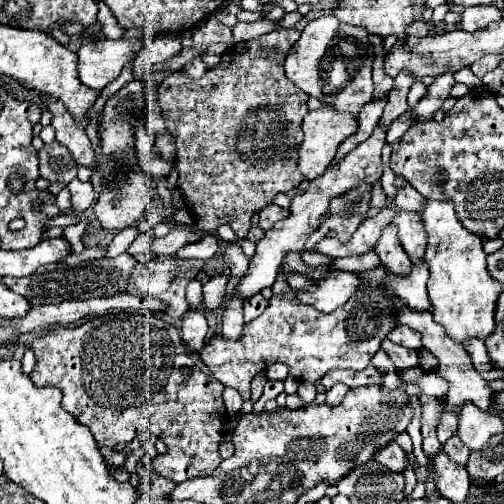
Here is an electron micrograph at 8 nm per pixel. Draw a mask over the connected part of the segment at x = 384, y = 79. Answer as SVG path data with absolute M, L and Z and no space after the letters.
M370 35L370 43L376 47L376 61L374 61L374 97L386 97L392 89L392 79L388 75L384 75L382 71L382 59L384 59L384 53L382 53L382 39L376 37L376 35Z

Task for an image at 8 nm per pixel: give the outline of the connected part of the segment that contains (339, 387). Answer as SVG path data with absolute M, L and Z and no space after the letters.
M336 383L332 389L328 389L326 391L326 403L328 405L338 405L338 403L342 403L342 399L346 397L346 393L348 393L348 385L342 385L342 383Z

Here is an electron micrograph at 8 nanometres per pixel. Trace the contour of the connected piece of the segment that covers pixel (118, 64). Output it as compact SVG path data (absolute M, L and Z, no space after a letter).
M100 39L78 49L78 77L96 91L114 81L134 51L142 49L138 39Z

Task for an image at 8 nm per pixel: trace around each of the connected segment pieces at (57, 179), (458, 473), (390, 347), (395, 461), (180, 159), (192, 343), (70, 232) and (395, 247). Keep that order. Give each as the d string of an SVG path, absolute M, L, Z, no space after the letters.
M58 141L44 145L38 151L40 157L40 177L44 177L50 183L62 183L68 185L72 179L76 179L76 161L70 157L70 151L64 145L58 145Z
M438 453L434 457L434 469L436 469L436 487L440 495L452 503L462 503L468 497L470 487L470 477L466 469L450 461L444 453Z
M386 339L382 341L382 349L384 349L384 351L388 353L388 357L394 361L394 365L396 365L398 371L418 365L418 351L414 351L414 349L406 349L406 347L394 345L392 341L386 341Z
M390 441L390 445L384 445L382 449L378 449L378 453L374 453L374 459L386 465L390 471L404 471L406 467L404 451L396 441Z
M280 29L252 41L232 45L218 67L204 73L202 79L190 79L176 71L160 85L160 107L168 133L174 137L178 171L178 189L184 195L186 209L196 217L196 229L214 233L218 225L230 225L238 239L246 239L252 215L270 205L274 195L288 193L304 177L298 173L298 145L302 143L302 119L308 113L308 95L284 75L284 59L290 47L298 41L300 31Z
M190 309L184 317L182 317L182 339L184 343L192 349L192 351L200 351L204 347L204 339L208 333L208 323L202 311L198 309Z
M82 220L75 225L63 227L63 237L70 241L70 245L72 245L72 253L81 253L83 251L84 244L81 236L87 226L88 222L86 220Z
M392 225L386 227L386 231L382 233L382 239L374 247L374 251L378 253L386 271L392 271L394 275L398 275L402 279L406 279L406 275L412 273L414 265L412 265L410 257L406 257L404 249L400 247L400 241L396 237L396 229Z

